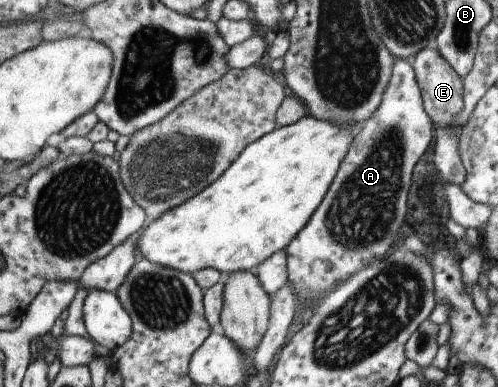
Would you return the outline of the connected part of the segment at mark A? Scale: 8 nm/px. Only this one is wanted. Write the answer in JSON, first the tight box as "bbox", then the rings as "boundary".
{"bbox":[287,59,434,306],"boundary":[[[394,59],[393,74],[389,80],[386,94],[383,95],[381,106],[357,131],[357,140],[343,162],[341,170],[331,187],[330,194],[316,212],[307,228],[291,242],[287,248],[287,262],[291,278],[297,294],[299,306],[307,306],[307,300],[327,298],[335,292],[341,284],[345,284],[351,276],[359,270],[373,264],[373,258],[380,260],[389,256],[389,246],[395,242],[399,230],[407,218],[407,199],[411,184],[411,177],[415,164],[419,158],[429,150],[433,142],[434,122],[425,112],[421,86],[418,84],[417,73],[414,67],[405,59]]]}

